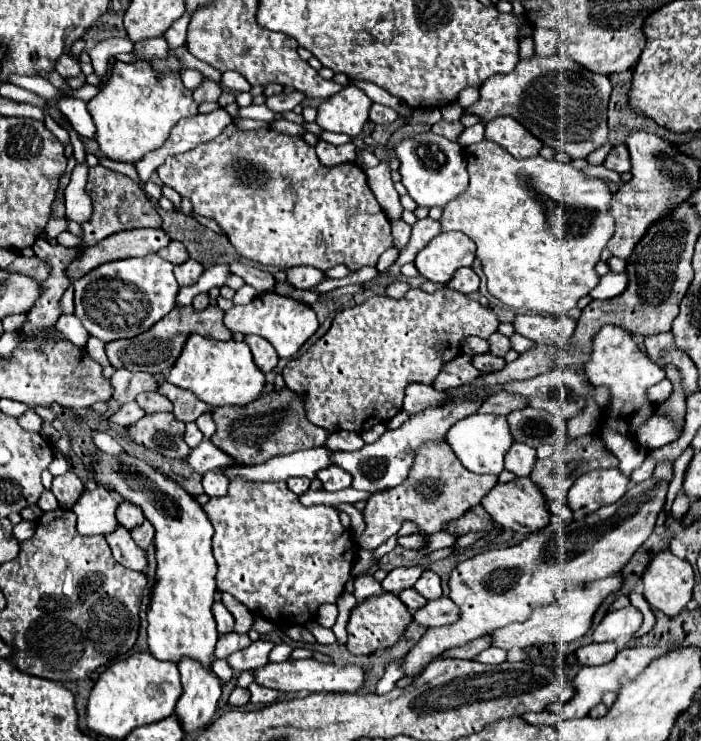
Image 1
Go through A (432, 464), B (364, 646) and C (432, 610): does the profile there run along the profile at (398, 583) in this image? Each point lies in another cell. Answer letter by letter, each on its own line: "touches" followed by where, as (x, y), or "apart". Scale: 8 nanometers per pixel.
A: apart
B: touches (390, 592)
C: apart

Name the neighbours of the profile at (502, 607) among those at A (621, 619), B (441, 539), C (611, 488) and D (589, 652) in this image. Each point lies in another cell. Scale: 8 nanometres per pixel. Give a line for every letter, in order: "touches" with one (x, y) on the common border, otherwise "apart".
A: apart
B: apart
C: touches (606, 505)
D: apart

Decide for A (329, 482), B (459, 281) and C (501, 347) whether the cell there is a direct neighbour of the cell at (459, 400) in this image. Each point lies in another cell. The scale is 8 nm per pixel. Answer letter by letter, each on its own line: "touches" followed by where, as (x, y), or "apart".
A: touches (346, 471)
B: apart
C: apart

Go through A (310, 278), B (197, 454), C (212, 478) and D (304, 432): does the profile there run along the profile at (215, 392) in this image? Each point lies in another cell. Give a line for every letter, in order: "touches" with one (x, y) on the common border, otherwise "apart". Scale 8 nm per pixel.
A: apart
B: apart
C: apart
D: touches (239, 405)

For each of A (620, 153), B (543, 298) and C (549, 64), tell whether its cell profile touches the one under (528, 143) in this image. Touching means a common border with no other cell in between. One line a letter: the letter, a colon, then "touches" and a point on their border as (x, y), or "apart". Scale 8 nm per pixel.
A: apart
B: touches (508, 151)
C: touches (520, 125)

